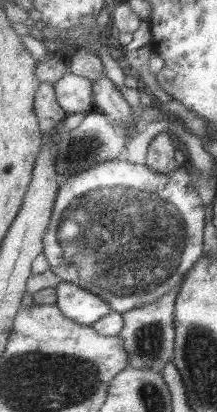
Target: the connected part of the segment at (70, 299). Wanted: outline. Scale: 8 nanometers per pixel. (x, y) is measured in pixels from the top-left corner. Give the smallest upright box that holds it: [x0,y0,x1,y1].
[57,281,110,325]

